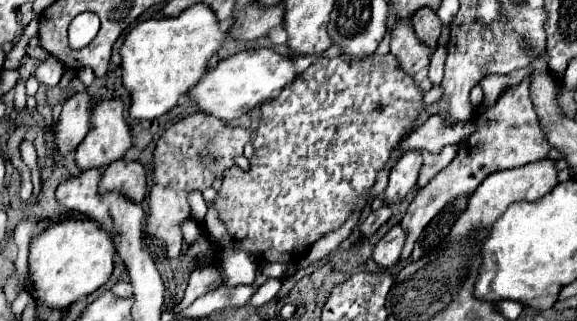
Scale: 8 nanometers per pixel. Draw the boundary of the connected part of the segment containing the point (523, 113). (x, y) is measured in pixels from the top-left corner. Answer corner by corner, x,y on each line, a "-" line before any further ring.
526,77
518,87
504,91
504,95
498,99
498,103
494,107
474,111
472,121
476,125
476,133
472,133
468,139
464,139
460,143
456,159
444,171
440,171
424,189
418,191
418,195
410,203
406,215
400,223
402,229
408,233
408,241
404,243
404,253
400,255
400,263
408,261
412,247
414,247
416,239
420,237
420,233
424,231
424,227
454,197
474,193
476,187
494,171
522,167
522,165
546,159
546,153
550,151
550,143
544,137
538,115
530,101
530,89
528,89
530,83
528,81
530,79

